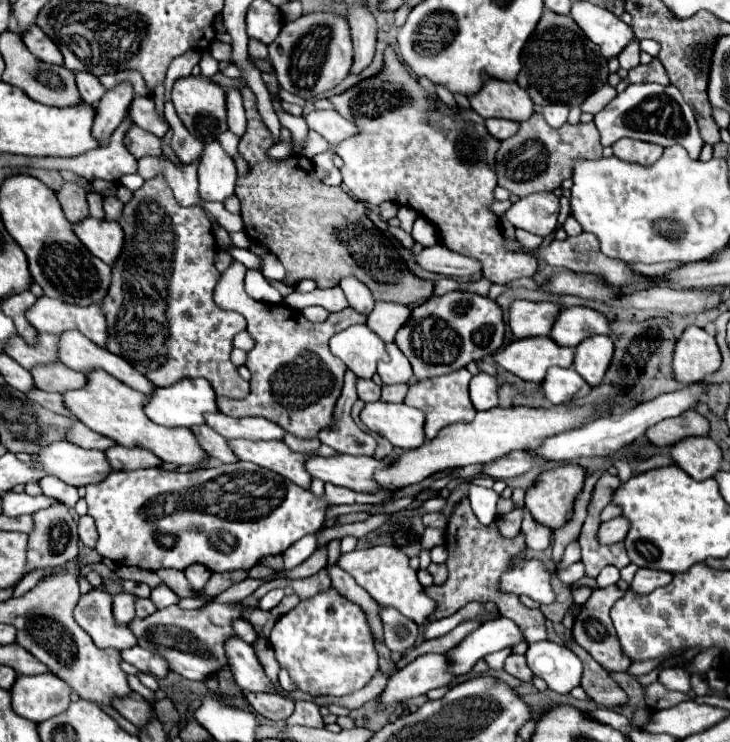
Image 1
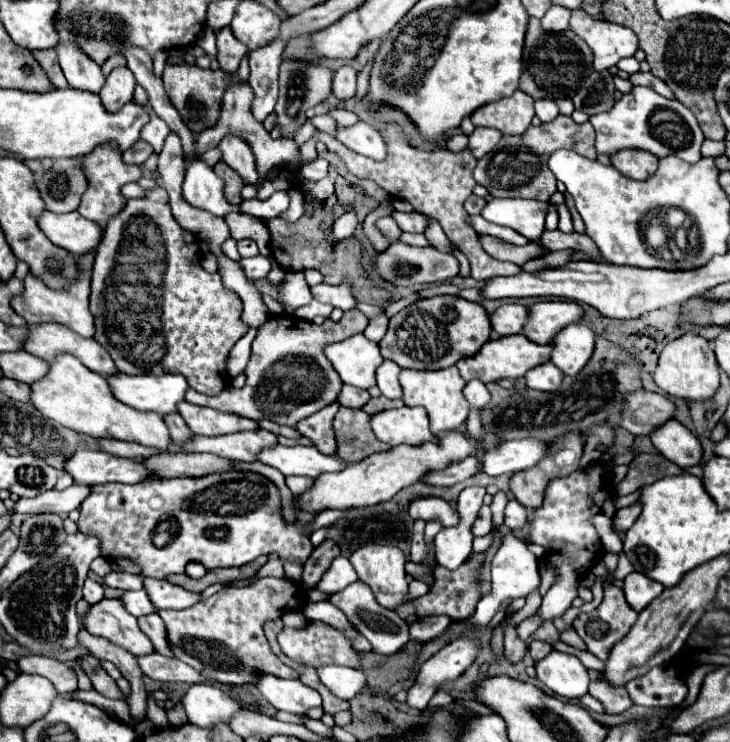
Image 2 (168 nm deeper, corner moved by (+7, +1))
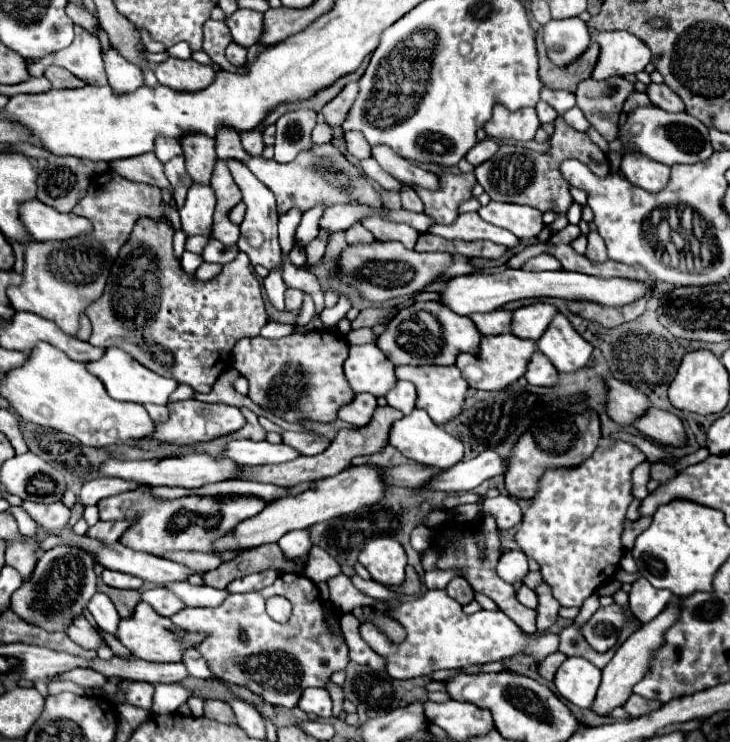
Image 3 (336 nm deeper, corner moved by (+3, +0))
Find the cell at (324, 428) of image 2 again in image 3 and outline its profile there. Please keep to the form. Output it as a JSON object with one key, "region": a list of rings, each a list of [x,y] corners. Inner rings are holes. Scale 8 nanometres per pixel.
{"region":[[[284,431],[282,439],[302,455],[318,455],[330,445],[330,439],[316,431]]]}

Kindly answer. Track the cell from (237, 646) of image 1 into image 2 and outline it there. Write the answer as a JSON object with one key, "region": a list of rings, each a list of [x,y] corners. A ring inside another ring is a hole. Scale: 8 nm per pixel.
{"region":[[[264,674],[260,676],[256,688],[268,704],[272,704],[276,710],[284,710],[290,714],[306,714],[308,708],[322,706],[320,694],[300,680],[280,680]]]}

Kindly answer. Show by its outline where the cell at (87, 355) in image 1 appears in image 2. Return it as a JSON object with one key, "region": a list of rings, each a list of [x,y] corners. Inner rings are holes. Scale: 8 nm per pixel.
{"region":[[[56,322],[32,324],[28,326],[28,330],[30,334],[24,340],[24,350],[42,360],[52,360],[54,354],[68,352],[92,372],[98,372],[102,376],[110,376],[112,372],[116,372],[112,358],[102,348],[102,344],[96,344],[94,338],[82,338],[70,328],[64,328]]]}

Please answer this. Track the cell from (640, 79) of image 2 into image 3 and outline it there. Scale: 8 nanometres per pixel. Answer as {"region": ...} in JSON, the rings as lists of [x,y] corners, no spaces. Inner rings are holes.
{"region":[[[650,83],[648,89],[646,89],[646,93],[648,93],[648,97],[650,97],[652,103],[656,103],[658,107],[662,107],[666,111],[672,111],[672,113],[684,111],[682,99],[670,87],[666,87],[664,83],[660,83],[660,85],[658,83]]]}

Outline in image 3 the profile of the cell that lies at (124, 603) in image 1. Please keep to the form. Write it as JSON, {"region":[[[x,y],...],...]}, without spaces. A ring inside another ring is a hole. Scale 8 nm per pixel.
{"region":[[[166,587],[144,591],[142,601],[152,605],[152,609],[156,609],[156,613],[160,613],[162,617],[172,617],[176,611],[184,609],[184,603],[174,593],[170,593]]]}

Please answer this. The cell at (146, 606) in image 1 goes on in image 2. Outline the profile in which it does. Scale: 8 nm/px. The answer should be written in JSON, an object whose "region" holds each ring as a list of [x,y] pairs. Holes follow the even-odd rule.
{"region":[[[152,614],[152,616],[140,616],[140,618],[138,618],[138,624],[140,624],[140,630],[144,630],[146,636],[152,640],[152,644],[156,644],[158,654],[174,656],[174,654],[172,654],[172,648],[170,648],[170,644],[168,644],[166,624],[162,622],[162,618],[160,618],[158,614]]]}

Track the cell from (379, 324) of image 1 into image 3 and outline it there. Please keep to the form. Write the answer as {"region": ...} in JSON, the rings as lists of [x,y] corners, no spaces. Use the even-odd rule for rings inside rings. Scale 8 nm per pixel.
{"region":[[[358,329],[358,331],[350,331],[348,335],[348,343],[350,345],[360,345],[360,343],[376,343],[376,335],[372,329]]]}

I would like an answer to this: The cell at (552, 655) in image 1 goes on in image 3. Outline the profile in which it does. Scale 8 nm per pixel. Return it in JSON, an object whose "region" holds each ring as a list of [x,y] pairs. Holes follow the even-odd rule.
{"region":[[[568,657],[556,671],[554,685],[566,701],[578,707],[590,707],[600,685],[600,669],[584,657]]]}

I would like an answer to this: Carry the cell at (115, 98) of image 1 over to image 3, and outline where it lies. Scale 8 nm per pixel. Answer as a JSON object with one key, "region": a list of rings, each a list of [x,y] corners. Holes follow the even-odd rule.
{"region":[[[110,49],[104,57],[108,85],[116,93],[132,93],[138,87],[142,87],[142,71],[128,63],[124,57],[120,57],[114,49]]]}

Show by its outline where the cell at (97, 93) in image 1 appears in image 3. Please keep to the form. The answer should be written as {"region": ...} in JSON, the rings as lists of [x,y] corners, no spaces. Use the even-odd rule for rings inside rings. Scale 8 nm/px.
{"region":[[[74,27],[76,37],[70,47],[50,53],[48,57],[38,57],[28,61],[32,77],[40,77],[48,65],[60,65],[72,75],[82,79],[86,85],[106,85],[106,71],[100,53],[98,37],[82,27]]]}

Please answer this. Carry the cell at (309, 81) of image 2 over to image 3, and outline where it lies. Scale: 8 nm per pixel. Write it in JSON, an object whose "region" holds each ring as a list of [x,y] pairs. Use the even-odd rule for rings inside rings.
{"region":[[[296,109],[288,111],[276,121],[276,153],[274,159],[278,163],[292,161],[300,151],[310,149],[310,133],[316,125],[314,109]]]}

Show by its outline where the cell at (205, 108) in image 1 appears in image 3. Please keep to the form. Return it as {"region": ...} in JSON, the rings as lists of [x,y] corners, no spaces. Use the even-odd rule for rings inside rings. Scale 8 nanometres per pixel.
{"region":[[[170,57],[166,63],[160,63],[154,69],[160,85],[170,89],[178,89],[184,93],[196,93],[206,89],[216,79],[216,69],[196,63],[194,59],[174,59]]]}

